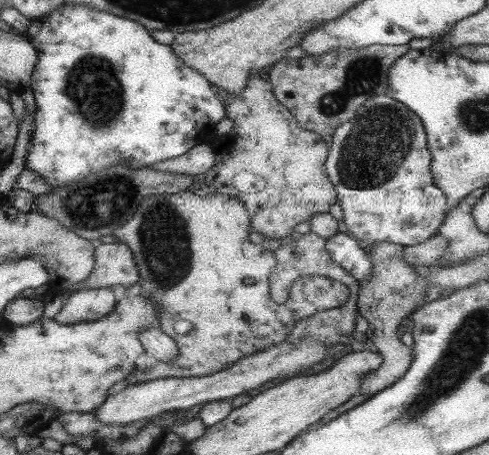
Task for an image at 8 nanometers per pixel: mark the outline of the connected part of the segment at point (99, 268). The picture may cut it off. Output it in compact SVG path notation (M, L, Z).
M118 242L101 244L93 249L93 261L95 263L92 271L82 284L69 288L65 292L60 292L53 287L52 293L56 296L62 293L67 298L78 290L108 288L112 285L130 287L139 281L138 269L126 245Z

